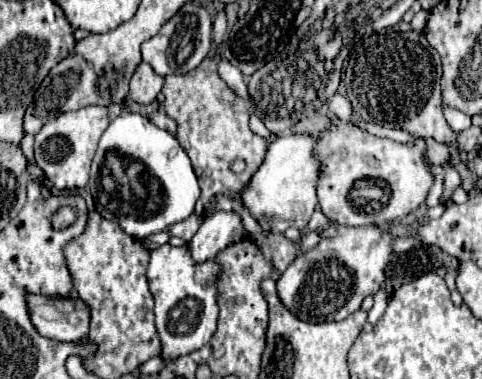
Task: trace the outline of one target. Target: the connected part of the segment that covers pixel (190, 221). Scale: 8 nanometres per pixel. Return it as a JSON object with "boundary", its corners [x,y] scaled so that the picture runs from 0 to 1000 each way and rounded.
{"boundary":[[[392,570],[388,580],[380,580],[376,591],[363,591],[359,602],[351,602],[351,612],[359,617],[359,623],[371,623],[371,628],[380,628],[384,639],[392,639],[396,633],[396,623],[405,617],[405,607],[413,602],[413,580],[409,580],[409,570]]]}

